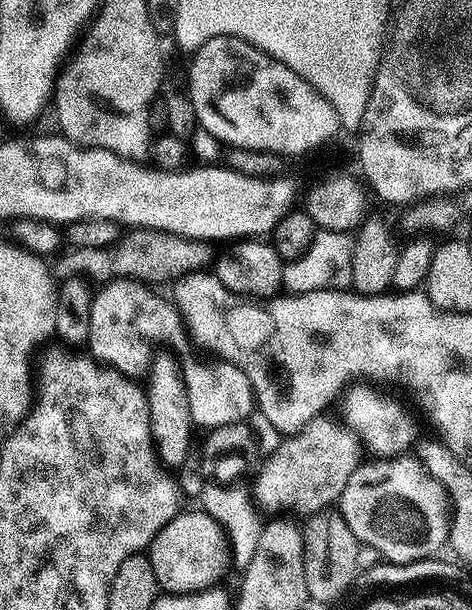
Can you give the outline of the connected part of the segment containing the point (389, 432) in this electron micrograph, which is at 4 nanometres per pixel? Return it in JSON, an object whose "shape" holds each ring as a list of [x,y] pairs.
{"shape":[[[364,381],[353,382],[343,392],[338,403],[338,408],[340,407],[341,413],[344,414],[342,422],[360,440],[363,450],[367,454],[369,451],[369,456],[382,459],[403,456],[407,452],[404,450],[417,442],[416,419],[398,400],[383,395],[379,390],[383,391],[379,386],[369,385]]]}

